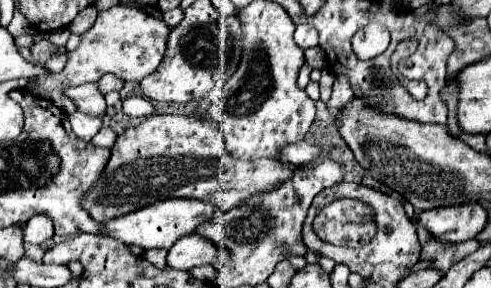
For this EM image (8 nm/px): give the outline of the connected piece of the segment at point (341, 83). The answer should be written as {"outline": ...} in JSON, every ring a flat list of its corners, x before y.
{"outline":[[337,76,335,82,333,82,333,96,331,96,329,104,327,104,331,116,335,118,335,114,339,114,339,108,345,106,345,100,349,102,351,98,353,98,353,94,351,94,351,84,347,82,347,78]]}

